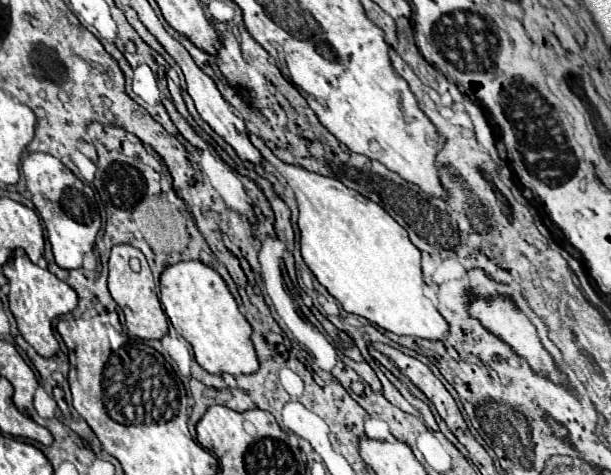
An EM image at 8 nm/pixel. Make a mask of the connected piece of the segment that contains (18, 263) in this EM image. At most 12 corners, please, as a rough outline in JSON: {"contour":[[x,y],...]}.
{"contour":[[21,248],[5,262],[9,308],[43,358],[59,352],[53,320],[75,290]]}

